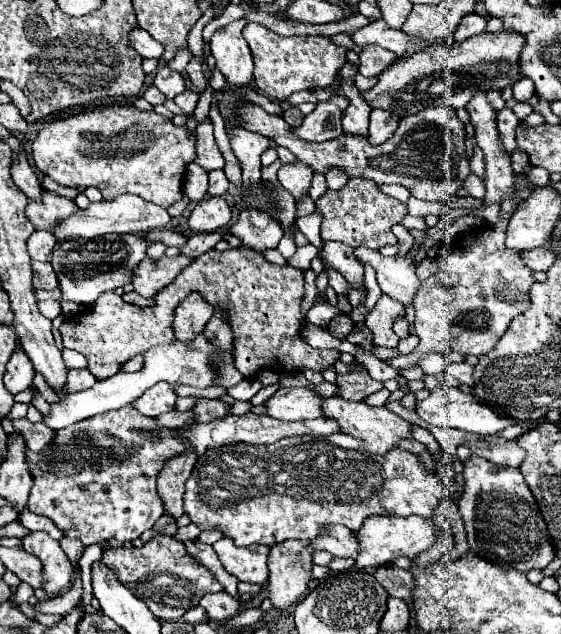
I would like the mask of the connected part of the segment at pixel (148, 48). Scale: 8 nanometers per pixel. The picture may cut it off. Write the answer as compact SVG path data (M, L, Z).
M134 28L130 32L130 44L144 58L156 58L156 60L160 60L162 52L164 52L162 44L156 42L144 28Z

